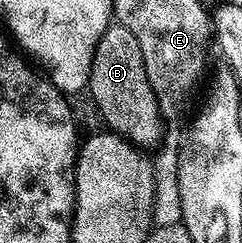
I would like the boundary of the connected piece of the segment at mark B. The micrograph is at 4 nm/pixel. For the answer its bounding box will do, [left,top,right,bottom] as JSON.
[88,24,164,148]

